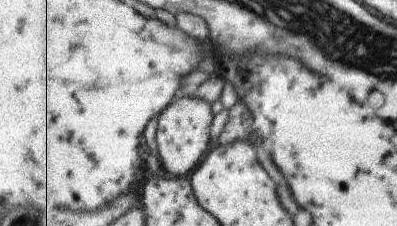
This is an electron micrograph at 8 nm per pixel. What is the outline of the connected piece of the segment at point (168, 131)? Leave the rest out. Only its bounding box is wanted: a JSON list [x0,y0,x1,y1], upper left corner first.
[156,94,214,176]

